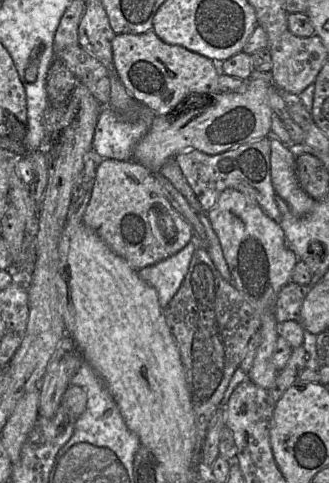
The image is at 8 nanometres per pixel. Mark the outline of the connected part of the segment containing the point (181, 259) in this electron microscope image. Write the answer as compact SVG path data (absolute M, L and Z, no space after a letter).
M192 239L174 255L137 271L143 281L156 289L163 309L180 288L192 255L198 247L198 243Z

